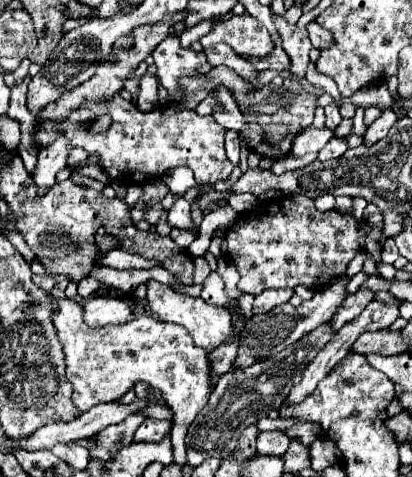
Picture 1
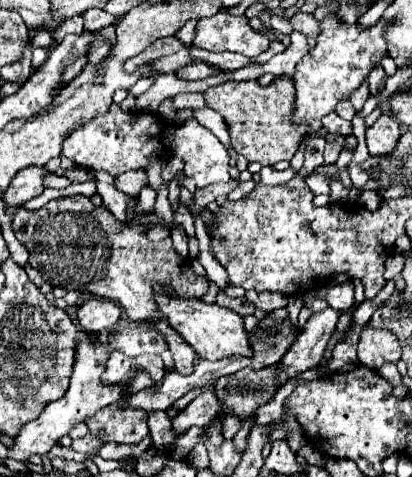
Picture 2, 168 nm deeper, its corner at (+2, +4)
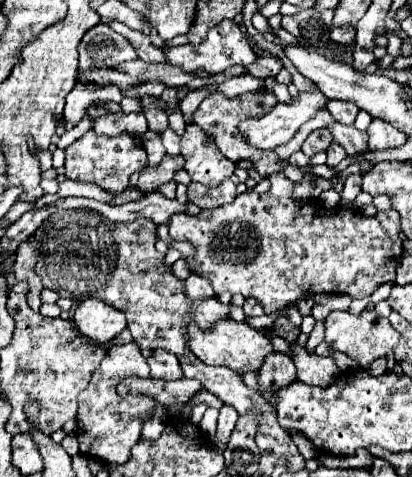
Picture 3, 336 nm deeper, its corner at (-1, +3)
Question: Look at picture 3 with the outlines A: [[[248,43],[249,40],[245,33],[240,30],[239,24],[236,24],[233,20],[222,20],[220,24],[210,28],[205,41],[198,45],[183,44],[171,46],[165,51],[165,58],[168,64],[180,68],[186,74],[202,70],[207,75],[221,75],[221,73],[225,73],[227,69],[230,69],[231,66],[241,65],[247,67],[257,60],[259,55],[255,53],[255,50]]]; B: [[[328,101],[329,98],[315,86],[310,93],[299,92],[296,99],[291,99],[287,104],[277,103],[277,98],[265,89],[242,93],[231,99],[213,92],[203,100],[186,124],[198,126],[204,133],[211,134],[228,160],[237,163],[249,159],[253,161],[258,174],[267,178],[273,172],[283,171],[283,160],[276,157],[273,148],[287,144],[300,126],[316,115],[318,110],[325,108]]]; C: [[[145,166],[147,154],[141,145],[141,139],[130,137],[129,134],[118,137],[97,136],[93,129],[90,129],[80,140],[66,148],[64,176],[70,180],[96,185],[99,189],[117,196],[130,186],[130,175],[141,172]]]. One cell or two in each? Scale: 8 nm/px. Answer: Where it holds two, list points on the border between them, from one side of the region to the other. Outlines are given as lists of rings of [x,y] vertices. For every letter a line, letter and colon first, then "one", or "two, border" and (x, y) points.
A: one
B: two, border (277, 103), (270, 111), (243, 119), (236, 126), (237, 133), (247, 144), (272, 151)
C: one

